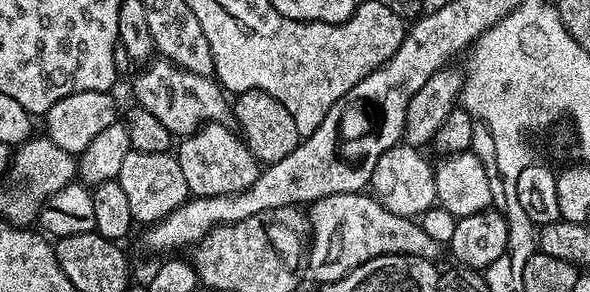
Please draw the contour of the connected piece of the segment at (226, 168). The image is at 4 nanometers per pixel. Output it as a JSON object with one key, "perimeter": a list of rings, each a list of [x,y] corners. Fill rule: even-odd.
{"perimeter":[[[204,124],[192,136],[184,136],[178,141],[177,159],[181,174],[185,174],[187,191],[192,197],[233,194],[257,182],[261,171],[259,161],[242,139],[229,129],[227,124]]]}

